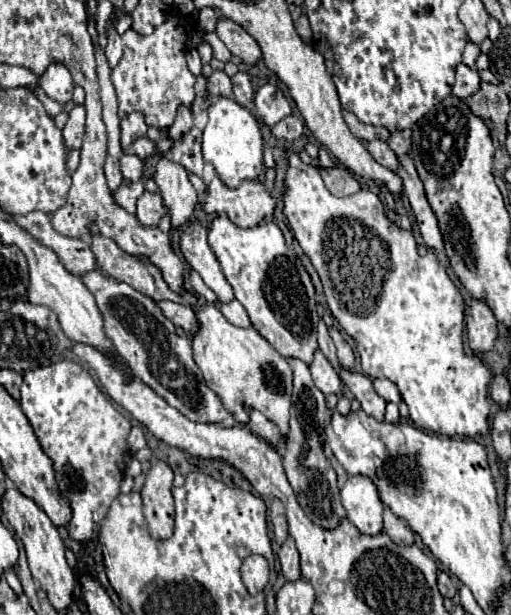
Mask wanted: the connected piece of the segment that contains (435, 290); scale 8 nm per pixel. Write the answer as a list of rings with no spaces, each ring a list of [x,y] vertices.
[[[286,149],[286,165],[282,197],[284,215],[302,251],[310,257],[322,279],[324,295],[334,319],[340,329],[356,341],[364,373],[370,379],[384,377],[398,385],[416,427],[448,437],[484,435],[488,431],[490,411],[486,397],[490,371],[480,357],[468,357],[464,353],[464,301],[444,267],[440,267],[436,255],[418,255],[414,235],[396,227],[386,217],[384,203],[376,193],[362,189],[348,197],[334,197],[324,187],[318,169],[302,163],[290,149]]]

